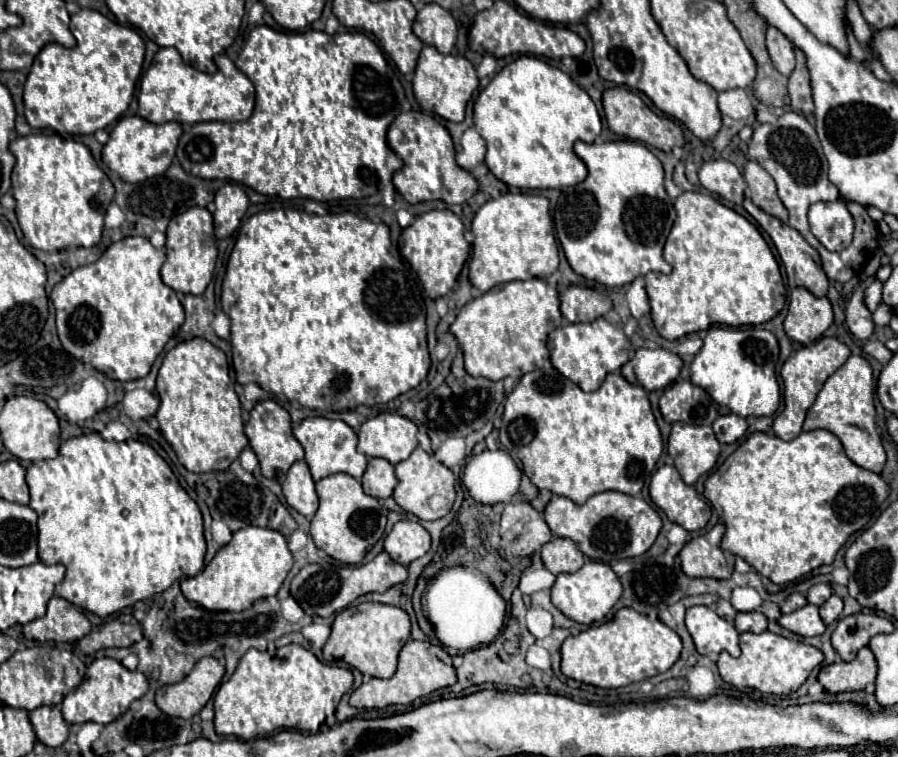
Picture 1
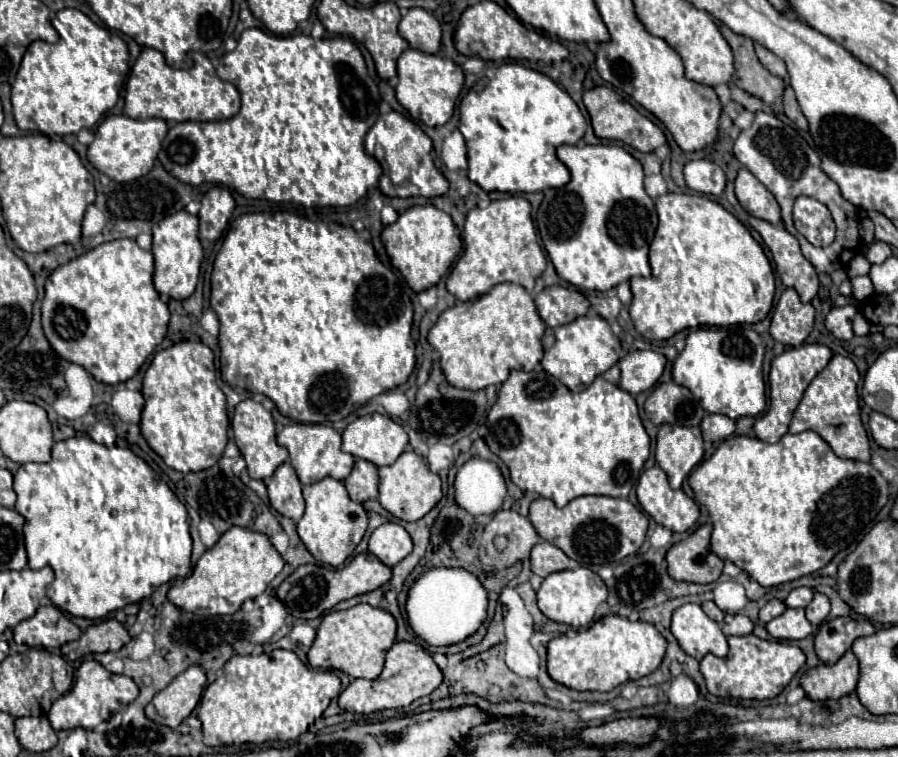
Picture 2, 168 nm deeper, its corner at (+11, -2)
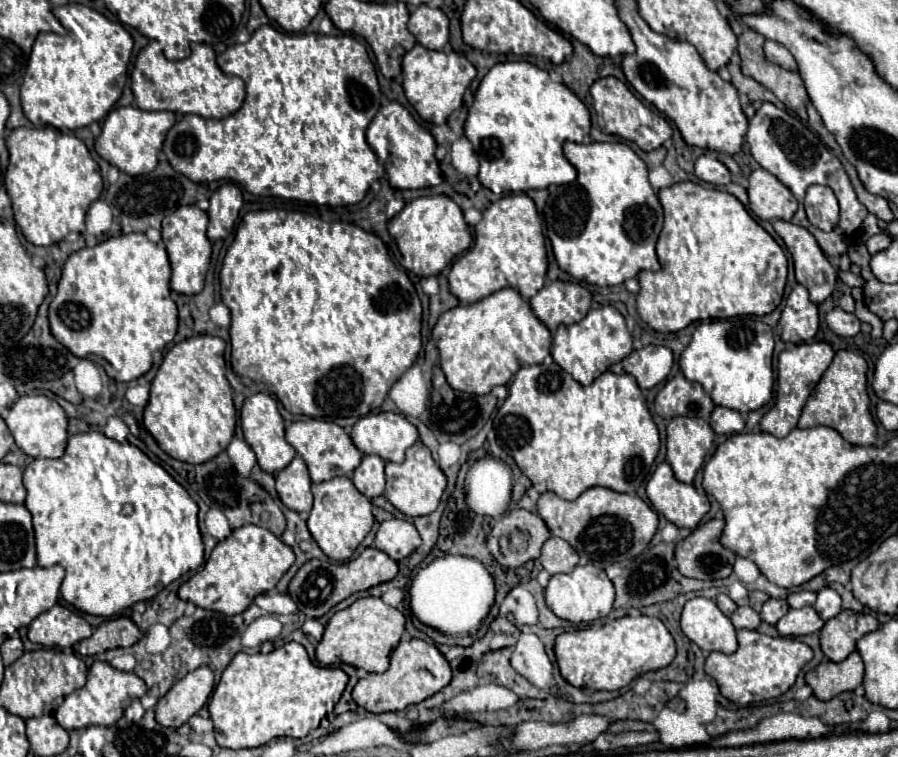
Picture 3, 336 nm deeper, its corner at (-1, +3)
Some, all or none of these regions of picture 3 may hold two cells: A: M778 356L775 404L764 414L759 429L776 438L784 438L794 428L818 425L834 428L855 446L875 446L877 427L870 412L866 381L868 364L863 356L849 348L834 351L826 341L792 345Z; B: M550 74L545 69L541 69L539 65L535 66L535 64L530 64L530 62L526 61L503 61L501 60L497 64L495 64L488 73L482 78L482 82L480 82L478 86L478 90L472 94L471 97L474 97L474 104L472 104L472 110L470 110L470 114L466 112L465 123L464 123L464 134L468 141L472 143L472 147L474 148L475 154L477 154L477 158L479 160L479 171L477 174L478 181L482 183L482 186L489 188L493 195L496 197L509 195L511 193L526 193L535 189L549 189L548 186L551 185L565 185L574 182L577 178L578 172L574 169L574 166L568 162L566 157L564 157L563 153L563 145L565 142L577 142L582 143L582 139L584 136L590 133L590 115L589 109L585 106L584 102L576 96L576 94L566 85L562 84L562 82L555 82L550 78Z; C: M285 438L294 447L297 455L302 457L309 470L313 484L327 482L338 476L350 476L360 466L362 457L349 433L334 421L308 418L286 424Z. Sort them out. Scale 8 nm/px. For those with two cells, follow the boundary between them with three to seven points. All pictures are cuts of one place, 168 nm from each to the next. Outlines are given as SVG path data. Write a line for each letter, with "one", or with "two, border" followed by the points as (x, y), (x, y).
A: two, border (835, 351), (831, 362), (809, 393), (800, 412), (796, 424), (797, 427)
B: one
C: one

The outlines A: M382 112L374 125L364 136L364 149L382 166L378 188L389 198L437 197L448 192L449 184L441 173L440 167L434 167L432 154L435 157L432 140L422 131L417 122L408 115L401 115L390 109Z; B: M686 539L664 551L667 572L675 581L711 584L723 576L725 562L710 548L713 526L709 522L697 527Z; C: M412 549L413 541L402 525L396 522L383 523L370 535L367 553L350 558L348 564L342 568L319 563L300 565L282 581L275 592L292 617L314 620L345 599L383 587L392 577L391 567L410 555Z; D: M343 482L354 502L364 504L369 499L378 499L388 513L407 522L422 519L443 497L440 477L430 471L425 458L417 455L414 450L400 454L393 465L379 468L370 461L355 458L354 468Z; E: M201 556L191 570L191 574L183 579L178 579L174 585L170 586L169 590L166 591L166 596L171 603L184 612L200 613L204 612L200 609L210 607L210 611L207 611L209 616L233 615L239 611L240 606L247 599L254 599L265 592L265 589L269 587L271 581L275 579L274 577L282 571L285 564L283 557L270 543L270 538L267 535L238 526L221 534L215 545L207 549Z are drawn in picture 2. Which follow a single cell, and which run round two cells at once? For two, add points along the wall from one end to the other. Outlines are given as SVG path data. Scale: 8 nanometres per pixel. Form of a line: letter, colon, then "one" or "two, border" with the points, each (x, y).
A: one
B: one
C: two, border (368, 552), (377, 556), (390, 567)
D: two, border (379, 468), (377, 470), (379, 477), (377, 482), (377, 498)
E: one

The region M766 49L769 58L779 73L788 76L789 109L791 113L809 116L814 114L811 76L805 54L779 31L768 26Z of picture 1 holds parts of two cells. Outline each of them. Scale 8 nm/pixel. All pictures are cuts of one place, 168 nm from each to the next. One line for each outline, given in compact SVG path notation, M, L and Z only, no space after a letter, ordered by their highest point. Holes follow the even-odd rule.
M768 26L766 49L775 69L785 76L790 76L796 64L791 41L779 29Z
M793 46L796 59L795 67L788 76L788 94L790 97L789 109L791 113L809 116L814 114L811 76L807 67L805 54L797 46Z

